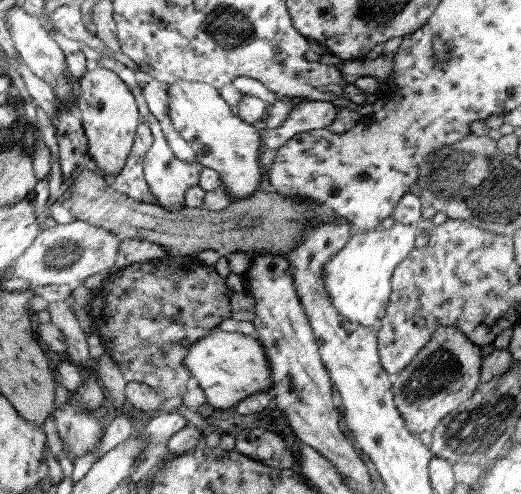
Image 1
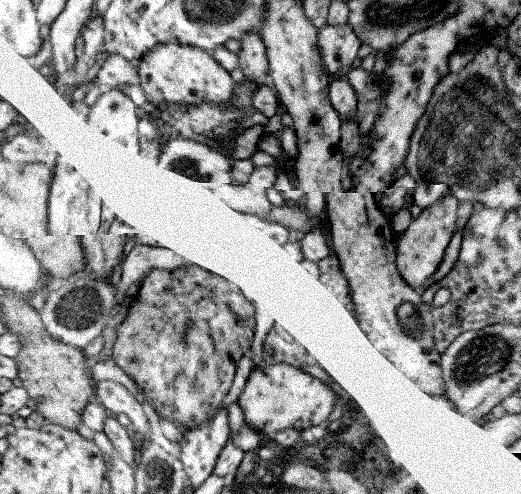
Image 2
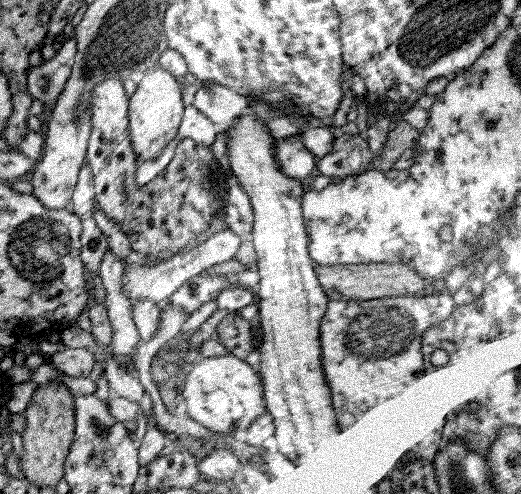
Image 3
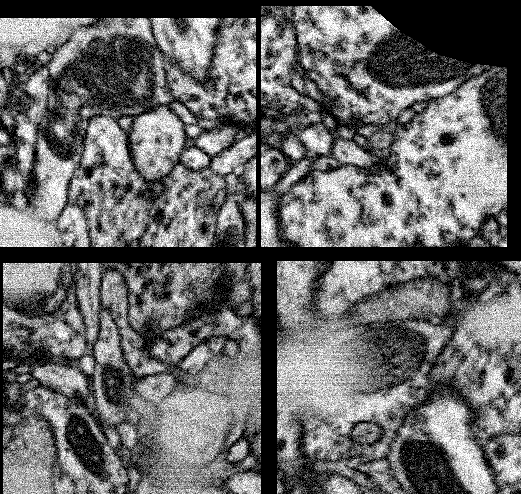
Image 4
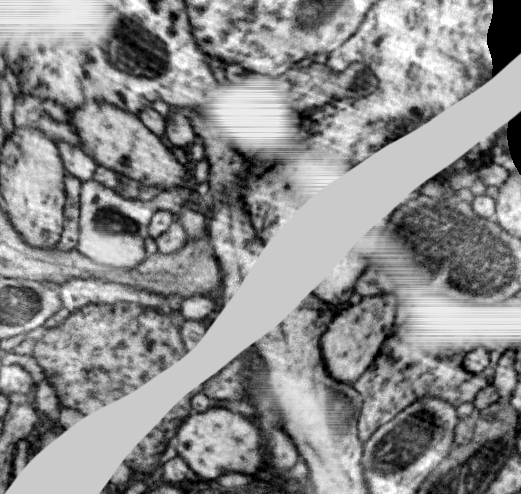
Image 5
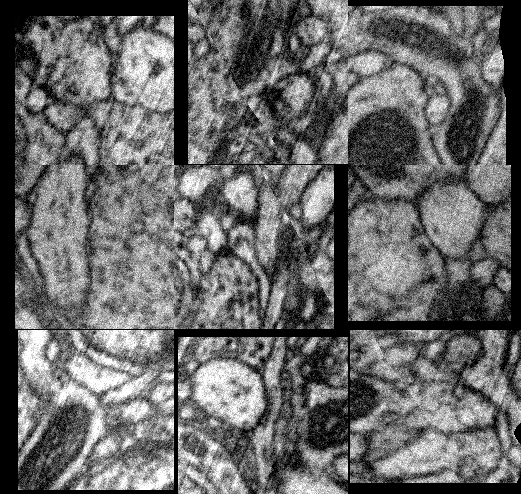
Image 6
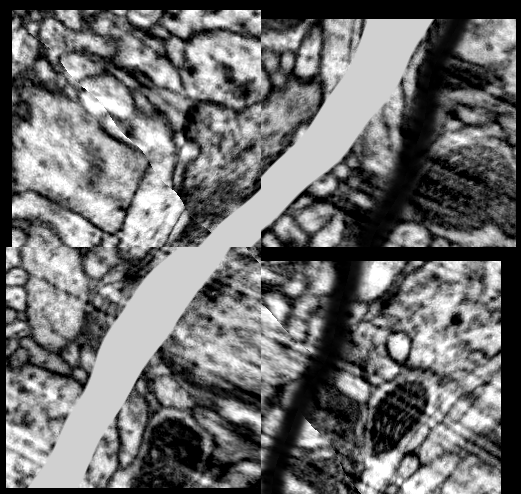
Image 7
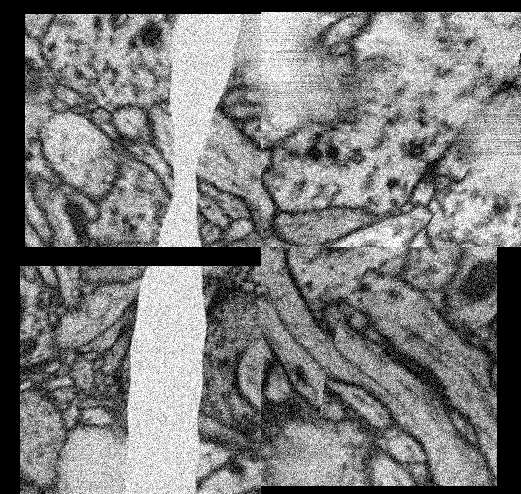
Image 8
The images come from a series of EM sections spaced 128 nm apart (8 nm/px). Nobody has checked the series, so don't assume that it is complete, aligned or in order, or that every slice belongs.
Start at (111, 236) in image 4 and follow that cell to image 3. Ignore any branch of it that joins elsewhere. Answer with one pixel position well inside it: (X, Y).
(174, 208)

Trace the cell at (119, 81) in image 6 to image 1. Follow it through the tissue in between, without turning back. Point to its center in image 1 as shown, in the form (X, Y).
(222, 142)

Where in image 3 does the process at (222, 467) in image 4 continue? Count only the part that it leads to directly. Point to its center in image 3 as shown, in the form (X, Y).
(170, 319)

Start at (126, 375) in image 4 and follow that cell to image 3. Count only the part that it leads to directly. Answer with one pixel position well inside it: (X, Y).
(125, 338)

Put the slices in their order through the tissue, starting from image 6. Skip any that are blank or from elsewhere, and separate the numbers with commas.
6, 7, 2, 5, 1, 8, 3, 4

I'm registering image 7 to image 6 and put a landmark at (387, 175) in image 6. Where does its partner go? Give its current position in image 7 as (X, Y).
(473, 222)

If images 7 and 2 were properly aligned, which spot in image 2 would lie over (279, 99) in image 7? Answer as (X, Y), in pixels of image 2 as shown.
(234, 76)

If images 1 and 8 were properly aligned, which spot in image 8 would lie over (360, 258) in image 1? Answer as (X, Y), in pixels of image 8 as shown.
(370, 243)

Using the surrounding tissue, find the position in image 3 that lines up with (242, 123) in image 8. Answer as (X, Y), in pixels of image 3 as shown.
(287, 138)

